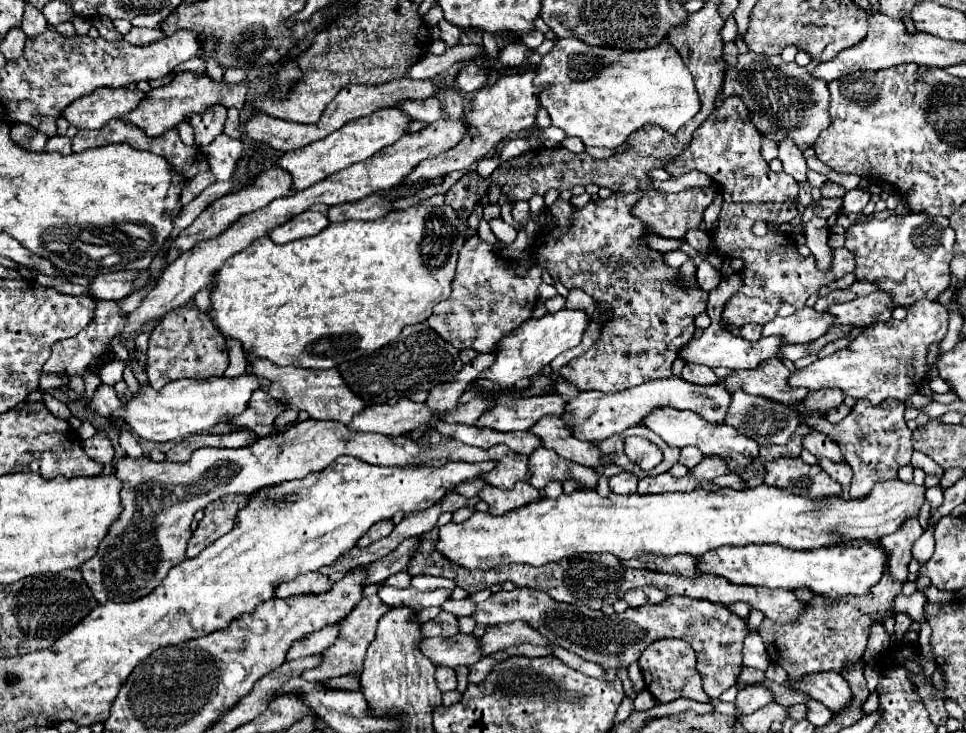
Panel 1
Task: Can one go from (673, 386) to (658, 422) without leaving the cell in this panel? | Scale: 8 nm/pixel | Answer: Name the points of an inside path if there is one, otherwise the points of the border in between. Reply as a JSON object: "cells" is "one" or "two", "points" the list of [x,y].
{"cells":"two","points":[[643,424],[644,419],[648,415],[651,415],[658,409],[665,408],[693,411],[694,413],[699,413],[708,421],[723,422]]}

